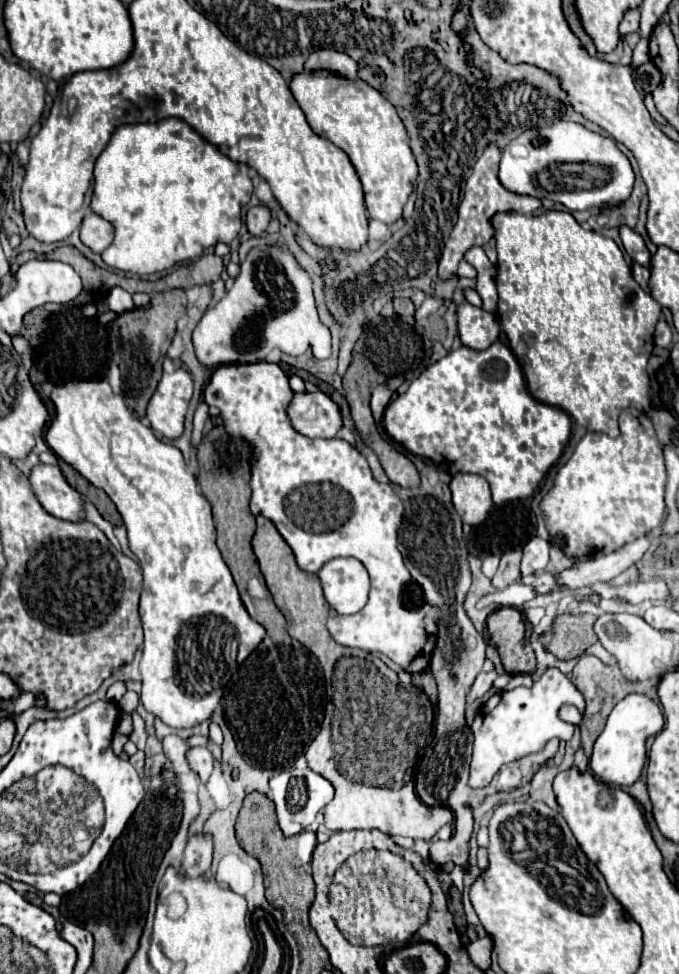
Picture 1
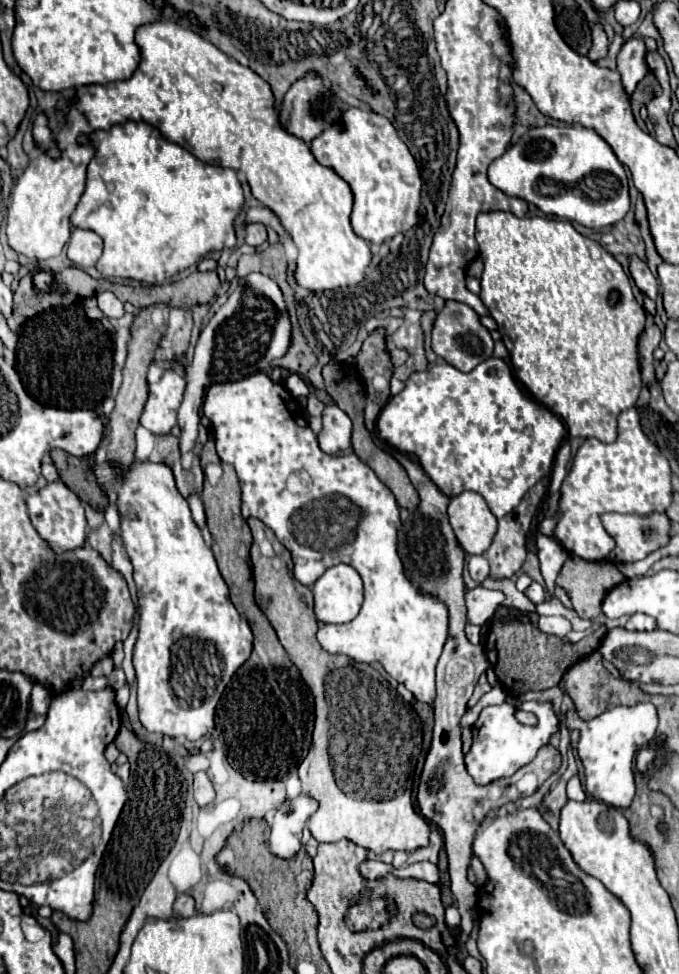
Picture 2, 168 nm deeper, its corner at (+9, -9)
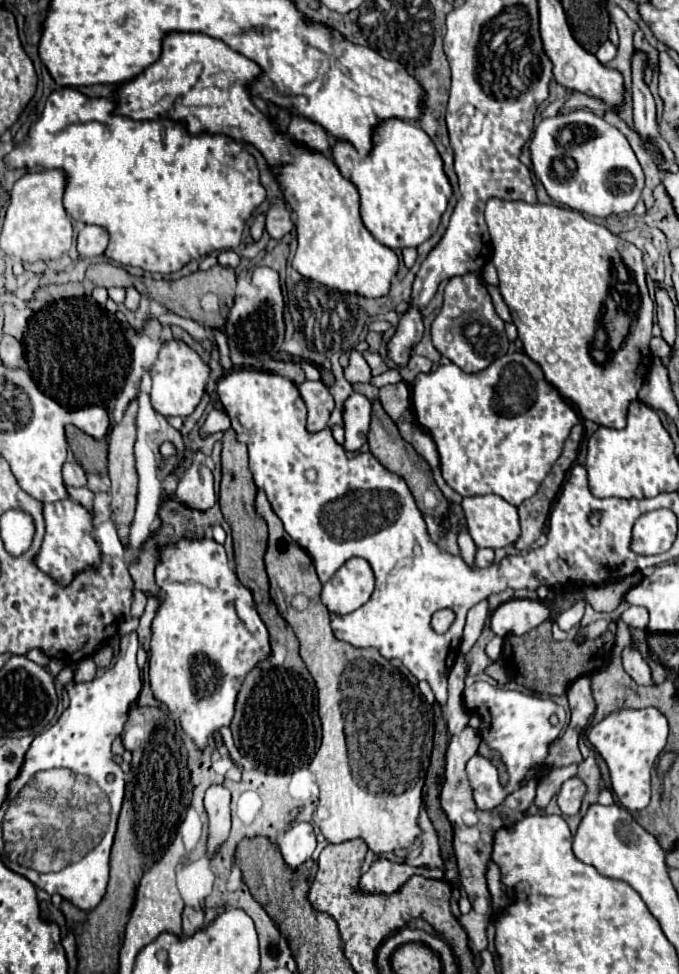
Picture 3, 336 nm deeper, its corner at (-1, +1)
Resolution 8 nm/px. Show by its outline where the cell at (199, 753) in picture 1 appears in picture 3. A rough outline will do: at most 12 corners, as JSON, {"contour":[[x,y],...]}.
{"contour":[[222,784],[206,790],[210,822],[208,852],[230,832],[230,792]]}

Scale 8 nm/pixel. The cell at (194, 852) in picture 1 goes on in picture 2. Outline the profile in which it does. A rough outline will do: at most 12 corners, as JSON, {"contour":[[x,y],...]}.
{"contour":[[178,894],[174,916],[190,918],[196,912],[194,898]]}

